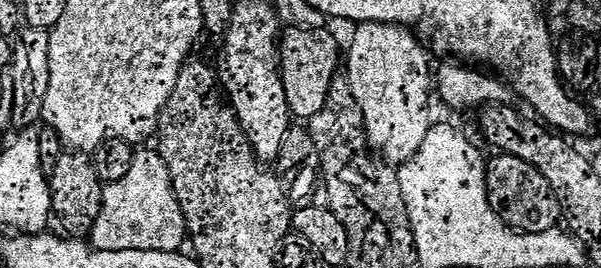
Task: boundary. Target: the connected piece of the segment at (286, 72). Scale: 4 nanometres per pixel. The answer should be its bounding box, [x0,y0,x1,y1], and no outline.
[278,29,337,123]

